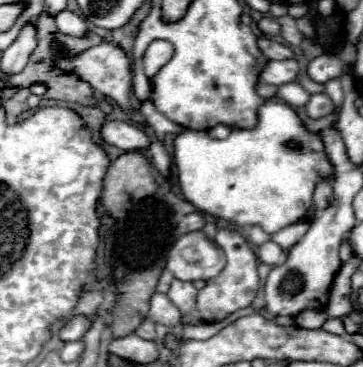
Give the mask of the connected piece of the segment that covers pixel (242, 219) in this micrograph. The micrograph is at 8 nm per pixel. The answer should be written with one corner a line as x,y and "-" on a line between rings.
282,101
264,103
254,129
232,129
226,139
212,139
206,131
188,129
180,133
174,141
174,165
184,197
200,211
240,227
258,225
266,233
278,233
286,225
298,223
314,203
314,187
334,177
334,165
328,161
322,135
308,131
298,113

